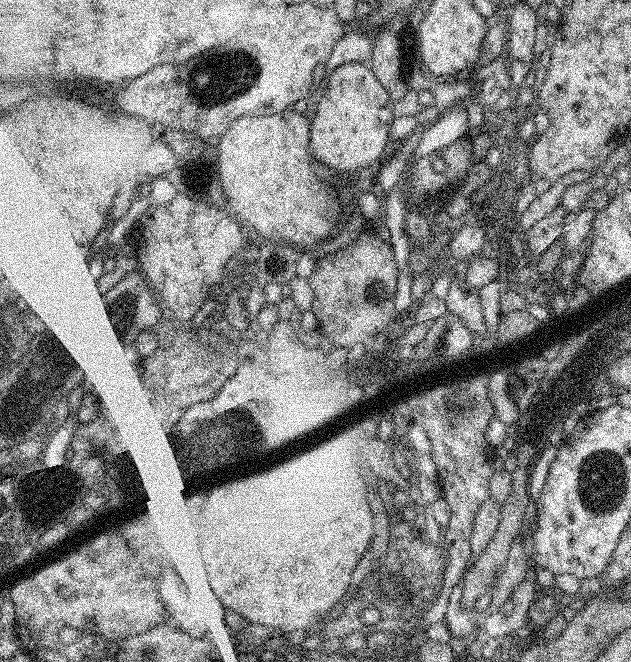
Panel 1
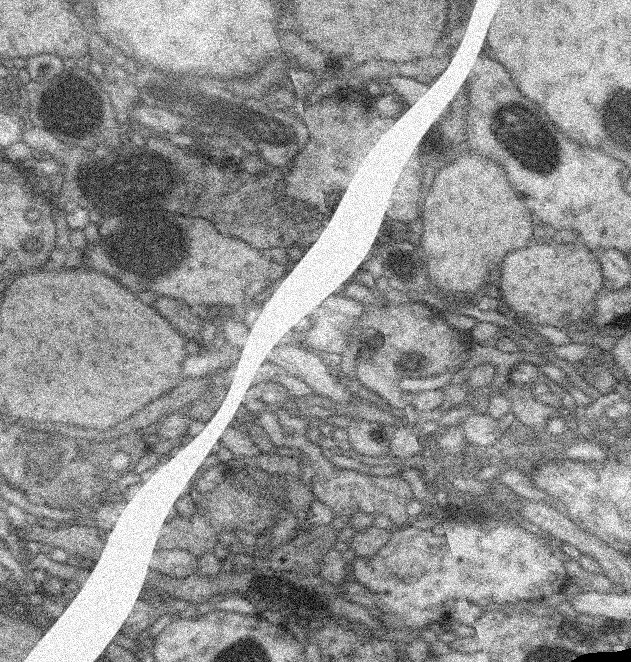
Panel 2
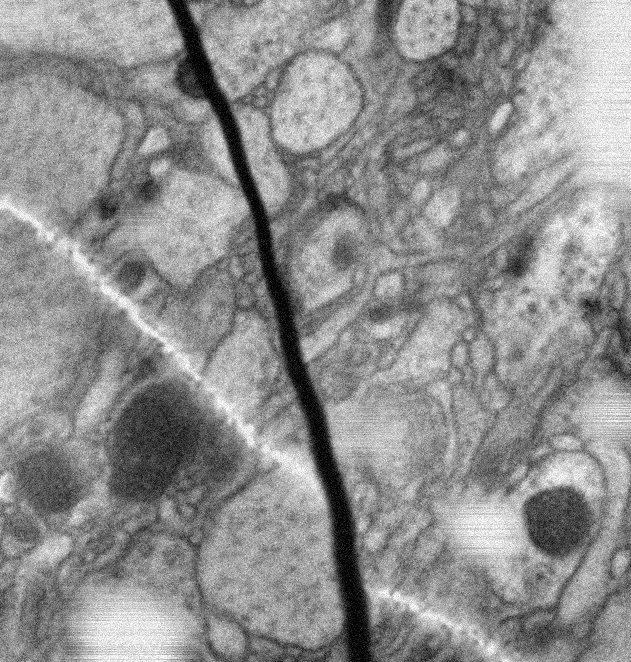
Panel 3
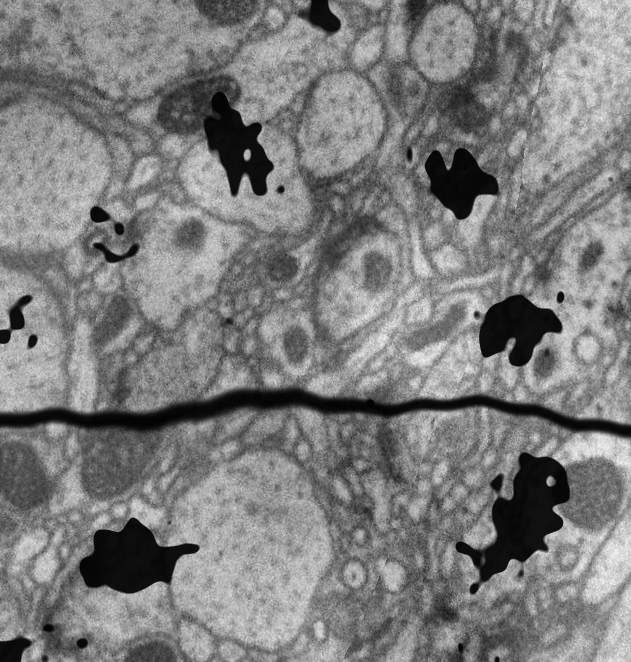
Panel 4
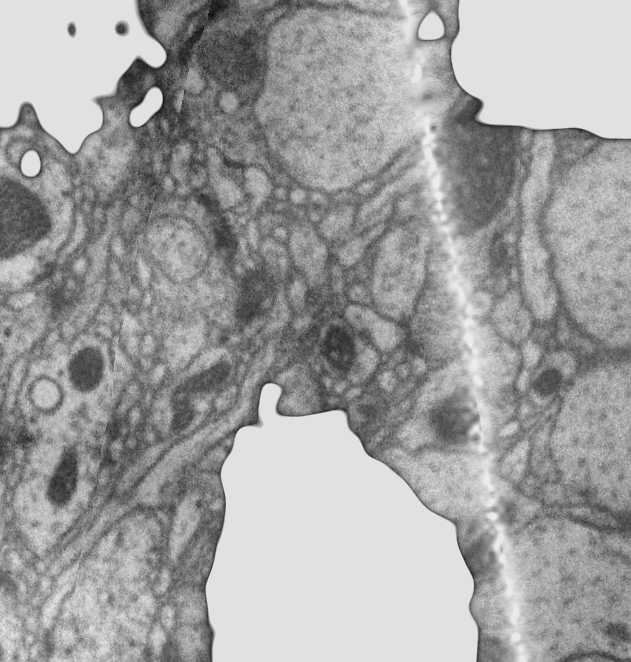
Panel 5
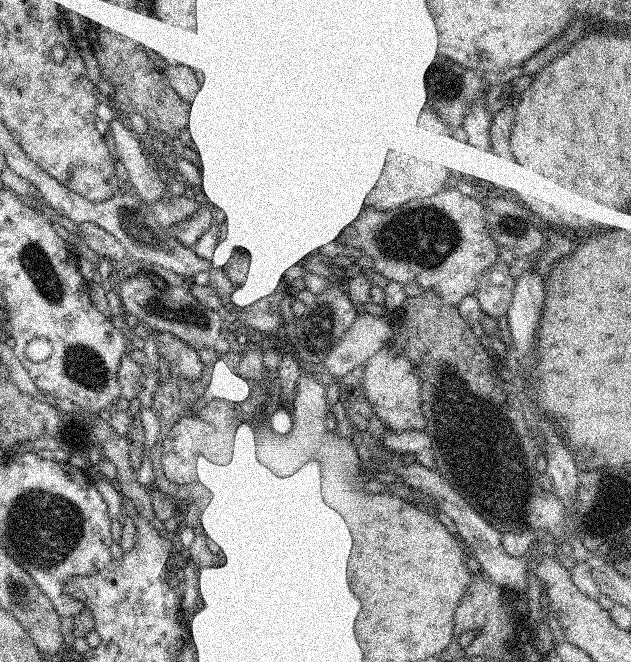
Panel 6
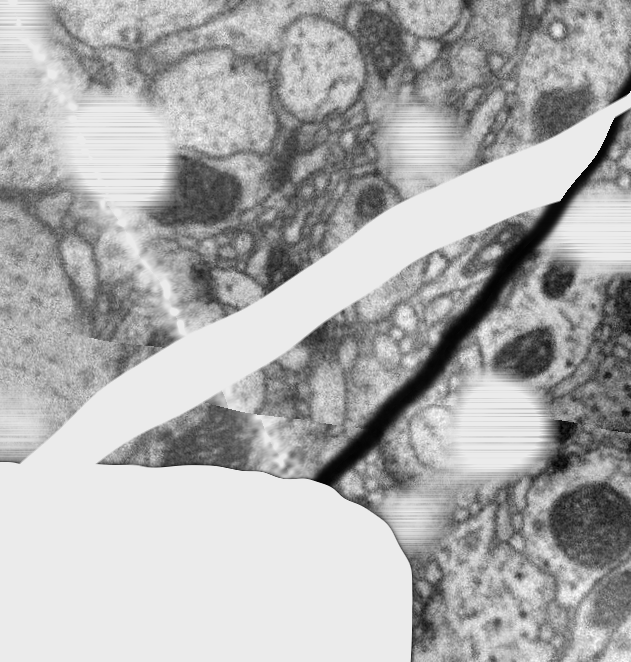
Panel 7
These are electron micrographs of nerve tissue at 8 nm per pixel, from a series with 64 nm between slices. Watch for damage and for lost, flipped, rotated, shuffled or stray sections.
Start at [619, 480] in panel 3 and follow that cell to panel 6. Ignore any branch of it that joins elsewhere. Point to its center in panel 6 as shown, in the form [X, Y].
[13, 588]

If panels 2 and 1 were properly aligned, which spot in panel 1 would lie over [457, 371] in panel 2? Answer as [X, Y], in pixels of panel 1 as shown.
[403, 242]

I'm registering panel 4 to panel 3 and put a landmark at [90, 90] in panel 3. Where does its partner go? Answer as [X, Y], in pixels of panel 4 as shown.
[79, 123]

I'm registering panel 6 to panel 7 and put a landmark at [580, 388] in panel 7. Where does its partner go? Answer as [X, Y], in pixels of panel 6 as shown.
[26, 399]

